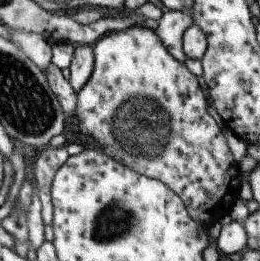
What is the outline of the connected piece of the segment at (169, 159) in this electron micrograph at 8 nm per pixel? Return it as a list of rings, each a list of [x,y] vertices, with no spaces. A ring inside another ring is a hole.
[[[130,26],[101,35],[93,43],[92,74],[76,92],[74,119],[82,132],[96,142],[104,154],[125,167],[148,175],[167,186],[180,197],[188,216],[197,225],[208,226],[226,216],[238,200],[240,172],[226,140],[214,118],[206,111],[207,100],[198,86],[197,76],[183,62],[170,56],[154,30]]]

